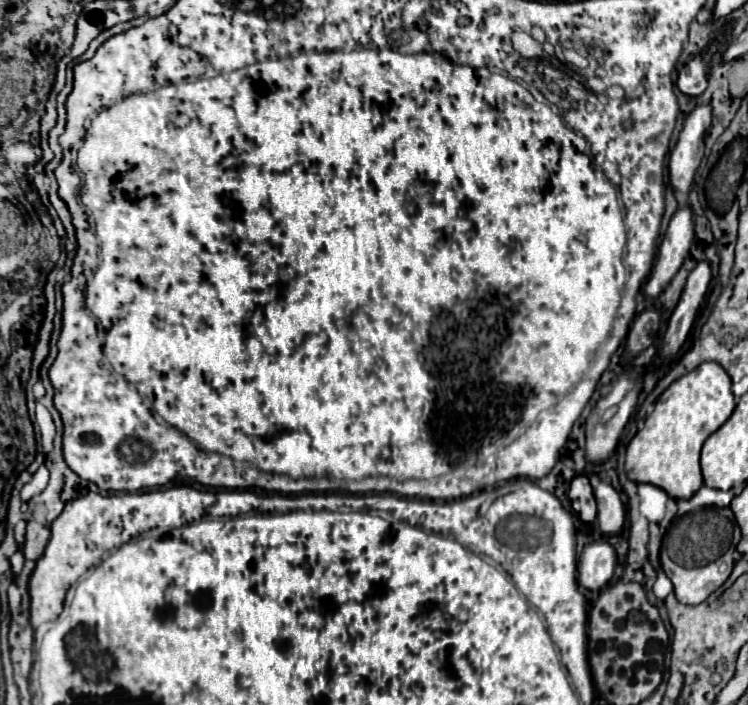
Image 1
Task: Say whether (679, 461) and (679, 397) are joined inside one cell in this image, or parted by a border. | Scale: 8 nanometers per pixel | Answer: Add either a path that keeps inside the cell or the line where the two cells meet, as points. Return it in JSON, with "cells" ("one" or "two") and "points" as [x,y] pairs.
{"cells":"one","points":[[680,429]]}

